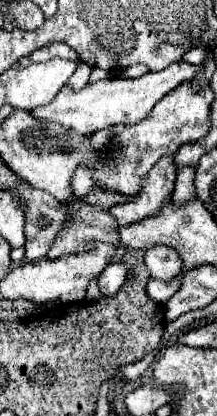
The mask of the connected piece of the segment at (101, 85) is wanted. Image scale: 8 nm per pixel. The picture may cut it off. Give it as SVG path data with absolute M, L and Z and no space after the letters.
M173 62L161 72L147 72L141 78L129 80L129 78L107 78L93 84L85 84L81 90L71 90L69 86L63 86L55 100L47 106L39 106L33 112L33 118L41 122L55 122L65 128L75 130L77 134L93 134L95 130L103 130L113 124L137 124L143 118L149 116L153 106L169 94L173 88L177 88L181 82L191 80L201 66L191 66L185 62Z

